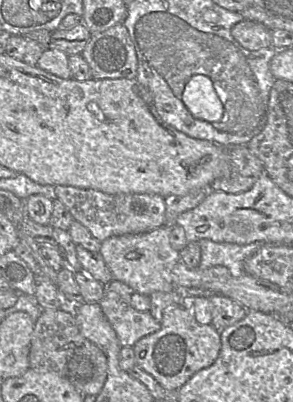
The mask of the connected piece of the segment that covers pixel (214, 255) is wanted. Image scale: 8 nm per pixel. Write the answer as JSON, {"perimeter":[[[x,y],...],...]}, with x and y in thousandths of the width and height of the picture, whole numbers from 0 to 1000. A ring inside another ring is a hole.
{"perimeter":[[[710,595],[683,597],[686,647],[679,669],[713,669],[730,662],[771,664],[792,687],[823,689],[836,679],[833,654],[898,604],[870,602],[850,609],[792,604],[737,604]]]}

